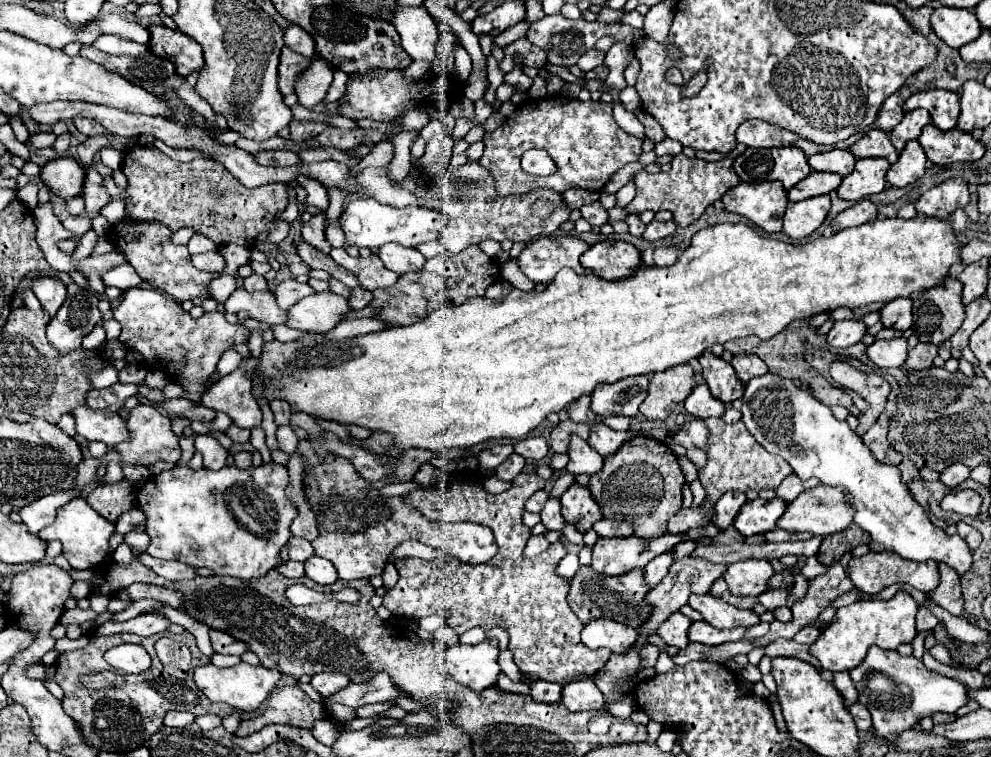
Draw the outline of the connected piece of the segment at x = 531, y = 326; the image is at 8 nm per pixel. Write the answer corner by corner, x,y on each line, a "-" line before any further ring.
932,217
874,219
874,221
868,221
858,227
842,229
842,231
834,233
832,237
818,237
816,241
808,241
808,243
784,243
784,241
776,241
776,239
762,239
754,229
750,229
744,223
722,223
722,225
714,225
714,227
706,227
702,231
698,231
692,237
692,243
684,249
684,253
678,257
678,261
672,267
640,265
630,277
618,279
618,281
606,281
594,273
578,275
576,271
566,267
566,269
558,271
556,279
552,283
548,283
548,287
542,293
512,289
506,297
502,297
498,301
490,301
486,297
472,297
462,305
436,309
426,319
422,319
414,325
408,325
408,327
390,327
384,331
358,335
358,337
350,337
350,339
342,339
342,341
326,341
322,335
316,335
316,333
308,333
302,339
292,341
292,343
270,341
270,343
264,343
264,351
262,351
260,359
256,359
256,357
246,359
246,369
248,369
248,375
252,377
254,367
260,367
260,371
266,379
264,397
268,401
286,399
290,403
292,411
304,411
304,413
310,413
312,417
322,417
322,419
336,421
336,423
354,423
354,425
366,427
370,431
388,431
400,449
410,449
410,447
420,447
420,449
430,449
430,451
442,451
442,449
454,449
454,447
464,449
464,447
478,445
486,439
502,439
502,437
524,439
550,413
558,413
560,409
564,409
578,397
590,395
596,389
596,385
614,383
624,377
648,375
648,373
664,371
674,365
690,363
692,359
698,359
704,351
708,351
714,343
726,343
730,339
748,337
748,335
756,335
760,339
770,339
776,333
780,333
788,323
792,323
796,319
808,319
822,311
832,311
836,307
864,307
874,301
888,303
898,297
910,297
916,291
930,289
930,287
942,283
942,279
948,275
950,265
956,261
960,261
960,251
958,251
956,233
950,227
950,219
946,219
946,221
932,219

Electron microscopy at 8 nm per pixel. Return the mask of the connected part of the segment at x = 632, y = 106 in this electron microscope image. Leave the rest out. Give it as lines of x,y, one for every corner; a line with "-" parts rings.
626,87
620,91
620,101
624,103
624,107
632,113
636,113
640,109
640,95
634,87

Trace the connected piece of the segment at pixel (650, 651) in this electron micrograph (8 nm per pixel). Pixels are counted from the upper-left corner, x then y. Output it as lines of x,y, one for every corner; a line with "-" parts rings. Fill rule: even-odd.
648,644
640,651
642,663
638,670
641,671
645,668
654,667
659,655
660,651
658,651
658,648
652,644

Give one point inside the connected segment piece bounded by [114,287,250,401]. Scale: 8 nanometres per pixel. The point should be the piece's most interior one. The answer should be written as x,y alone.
170,341

